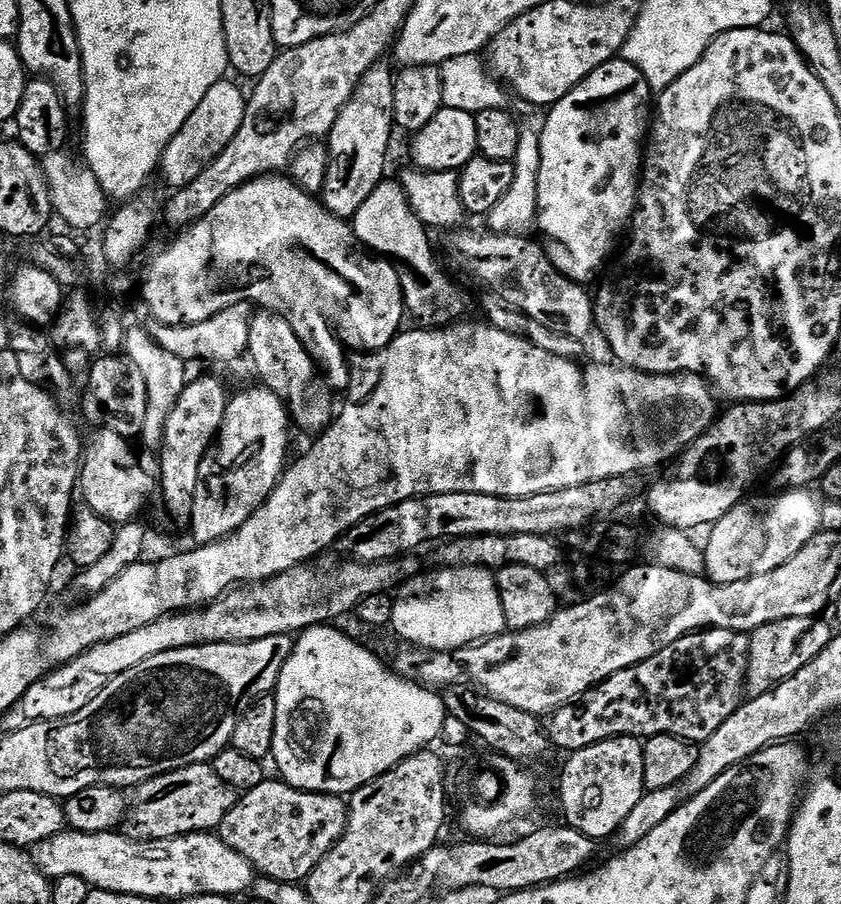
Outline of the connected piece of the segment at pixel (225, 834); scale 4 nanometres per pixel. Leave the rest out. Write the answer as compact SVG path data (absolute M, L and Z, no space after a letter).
M265 779L254 790L243 793L222 818L218 835L225 846L249 860L261 877L299 885L340 841L348 827L349 805L339 796L303 792L276 780Z

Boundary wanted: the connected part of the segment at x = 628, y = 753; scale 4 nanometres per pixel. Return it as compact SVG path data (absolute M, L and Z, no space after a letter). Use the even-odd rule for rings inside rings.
M626 735L600 741L590 748L592 756L588 756L588 760L580 760L580 756L571 753L576 757L576 780L572 780L572 784L588 784L588 792L584 792L584 800L588 800L588 804L580 804L580 808L576 808L576 816L568 819L567 823L592 841L600 842L603 836L611 837L617 831L621 821L634 810L641 798L644 788L644 746L637 737ZM592 784L612 784L612 788L608 788L612 796L600 796Z

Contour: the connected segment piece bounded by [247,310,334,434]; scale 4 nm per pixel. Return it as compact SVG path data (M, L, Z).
M257 311L257 316L251 317L250 323L247 325L247 355L252 358L252 364L256 367L256 372L260 375L259 383L283 400L289 413L290 420L293 425L296 424L304 432L313 432L319 434L332 423L334 419L334 408L332 412L332 393L329 381L324 378L316 377L318 374L318 365L312 359L310 353L304 348L302 342L299 341L297 334L291 329L290 323L286 322L286 318L280 317L274 312Z

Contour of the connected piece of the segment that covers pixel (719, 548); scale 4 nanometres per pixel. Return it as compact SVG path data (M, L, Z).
M784 490L780 496L772 496L769 500L745 499L724 515L717 524L711 525L707 533L708 545L703 545L704 572L709 580L715 584L728 584L742 582L754 578L756 575L769 574L770 571L778 570L779 567L792 558L814 536L821 531L820 510L821 501L816 501L808 490Z

